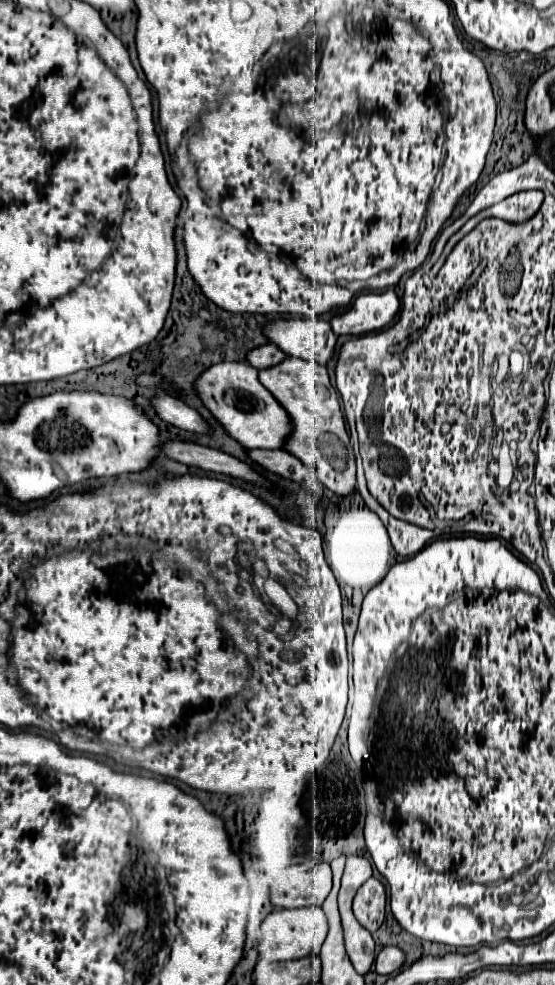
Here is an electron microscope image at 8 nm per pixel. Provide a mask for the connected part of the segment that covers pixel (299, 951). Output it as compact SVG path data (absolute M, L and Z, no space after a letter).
M320 907L302 909L278 909L272 911L258 929L258 955L266 961L292 961L302 959L320 951L324 937L328 933L328 923Z

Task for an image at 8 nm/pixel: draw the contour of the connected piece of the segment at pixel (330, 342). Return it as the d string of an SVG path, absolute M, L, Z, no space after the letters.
M272 319L266 337L288 357L300 357L326 365L334 353L336 335L324 319Z

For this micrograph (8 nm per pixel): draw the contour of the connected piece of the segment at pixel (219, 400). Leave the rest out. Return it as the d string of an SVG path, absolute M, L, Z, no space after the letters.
M222 361L218 365L212 365L210 369L206 369L206 373L196 377L194 391L198 393L202 405L224 427L228 437L238 441L242 447L280 449L284 437L292 429L286 411L258 383L258 369L254 369L248 363Z

